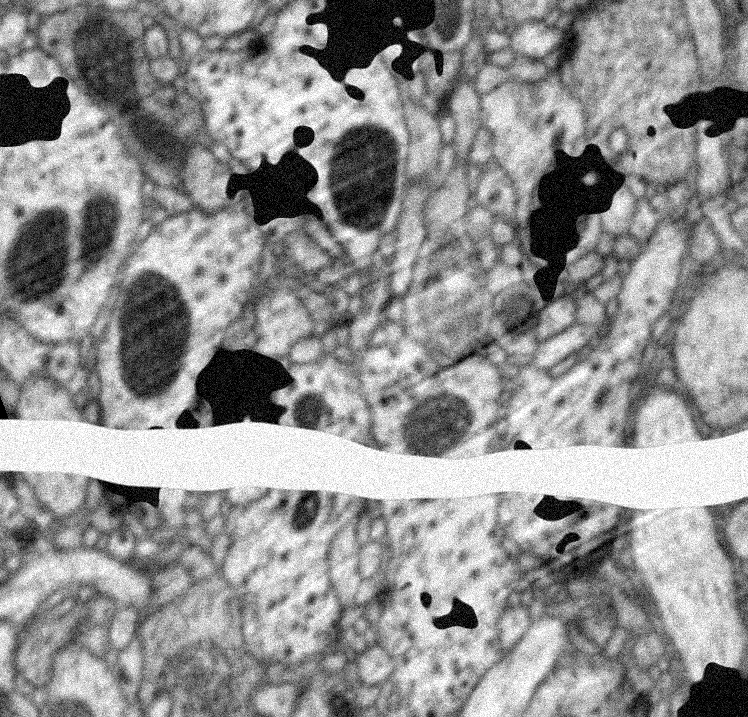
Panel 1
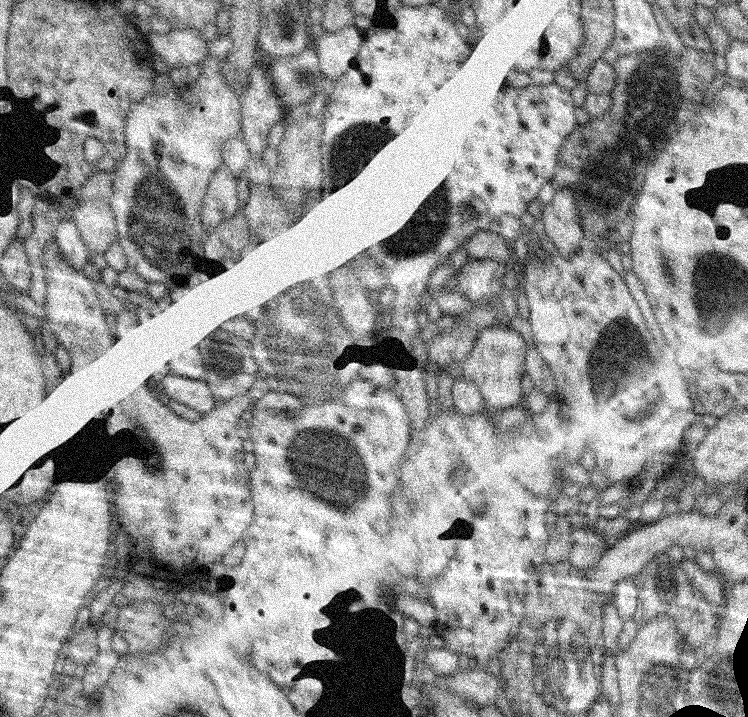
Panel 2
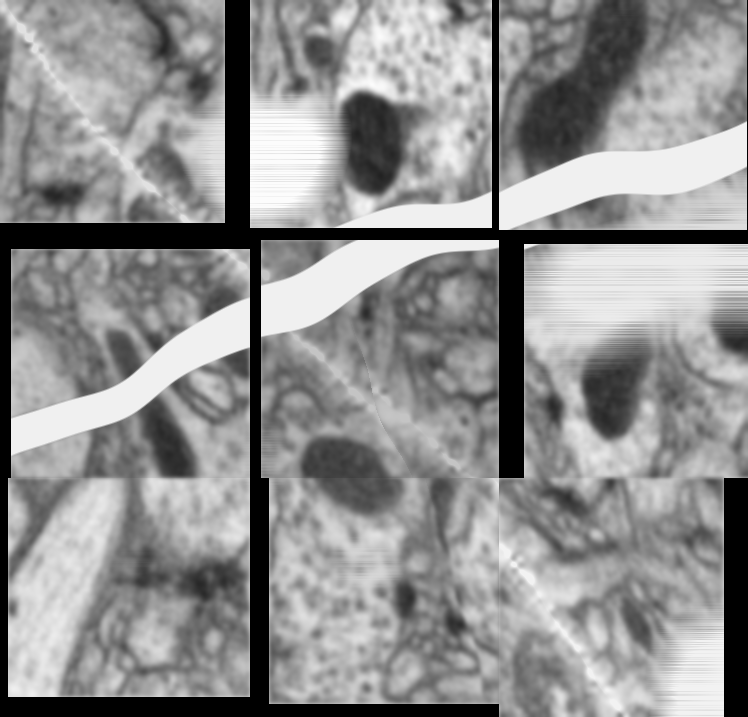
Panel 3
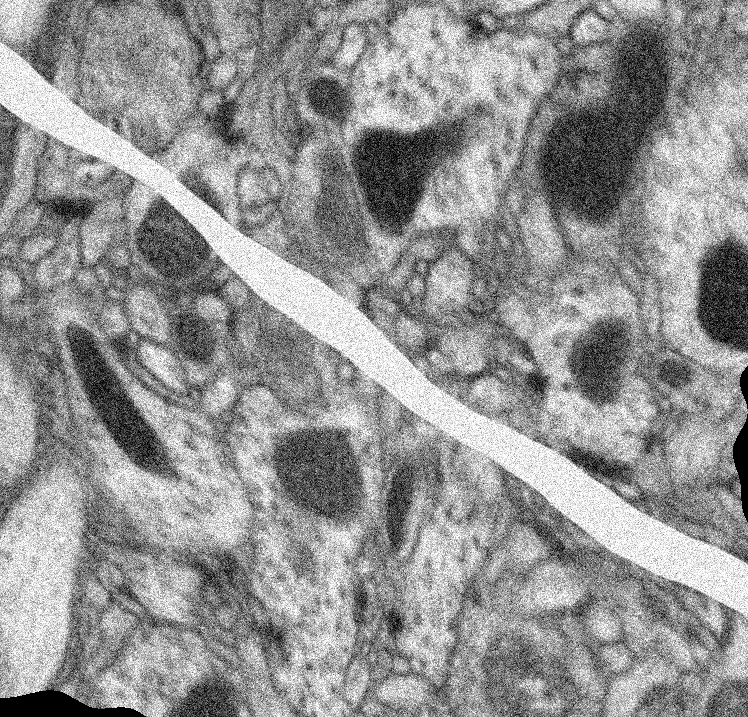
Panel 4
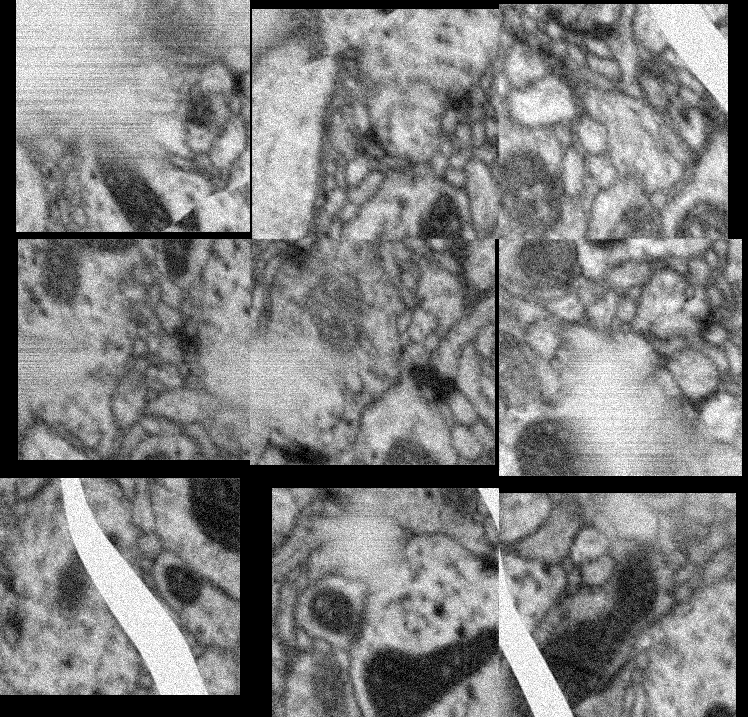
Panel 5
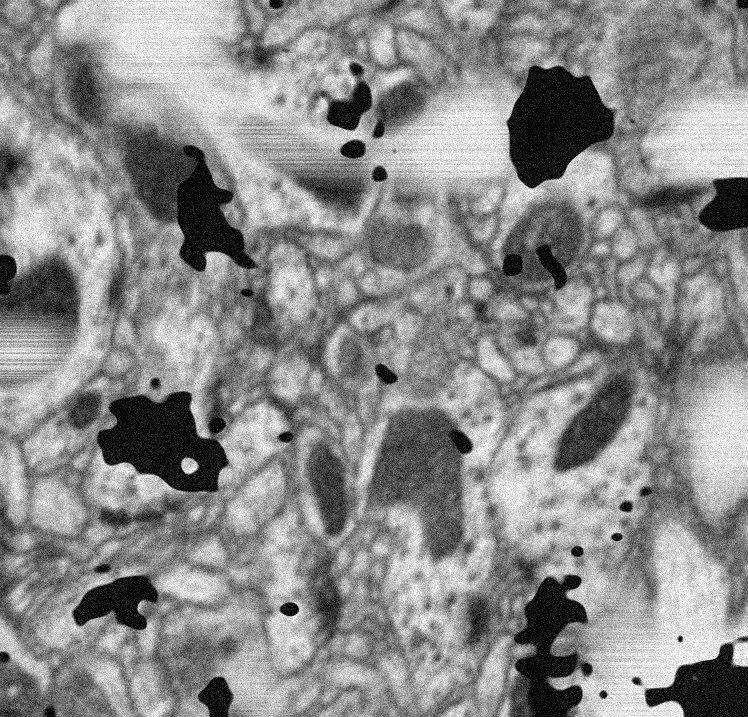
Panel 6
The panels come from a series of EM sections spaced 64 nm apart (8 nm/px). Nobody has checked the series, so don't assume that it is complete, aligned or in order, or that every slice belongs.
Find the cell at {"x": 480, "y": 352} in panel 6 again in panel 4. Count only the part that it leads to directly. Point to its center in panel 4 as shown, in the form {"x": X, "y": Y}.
{"x": 174, "y": 493}

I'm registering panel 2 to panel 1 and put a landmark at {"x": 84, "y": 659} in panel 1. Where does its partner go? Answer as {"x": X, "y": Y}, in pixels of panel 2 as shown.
{"x": 654, "y": 622}

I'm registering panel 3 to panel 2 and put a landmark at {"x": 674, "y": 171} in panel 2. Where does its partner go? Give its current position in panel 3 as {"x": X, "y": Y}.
{"x": 639, "y": 92}

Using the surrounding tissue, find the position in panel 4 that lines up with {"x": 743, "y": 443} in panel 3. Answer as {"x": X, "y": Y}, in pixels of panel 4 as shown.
{"x": 739, "y": 410}

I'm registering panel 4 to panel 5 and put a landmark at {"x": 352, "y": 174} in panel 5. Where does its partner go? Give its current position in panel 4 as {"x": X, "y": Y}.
{"x": 107, "y": 622}

